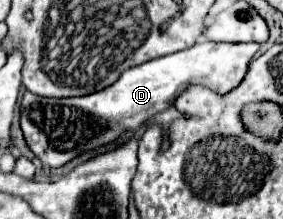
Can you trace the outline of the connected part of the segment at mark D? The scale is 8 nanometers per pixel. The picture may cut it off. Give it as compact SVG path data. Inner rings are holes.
M194 43L192 47L188 47L184 51L176 51L172 55L164 55L164 57L146 61L144 65L126 69L126 73L122 73L116 83L112 83L110 87L106 87L102 91L90 93L90 95L66 97L66 99L46 99L46 97L32 95L30 91L24 91L24 101L20 103L20 127L24 133L24 141L30 147L30 151L42 161L42 165L62 167L64 163L78 157L80 153L86 153L94 147L110 143L110 141L118 139L126 129L134 131L140 123L150 121L156 113L168 109L174 103L176 95L182 89L186 89L188 85L198 83L216 93L232 91L242 81L246 67L258 49L260 49L258 43Z

